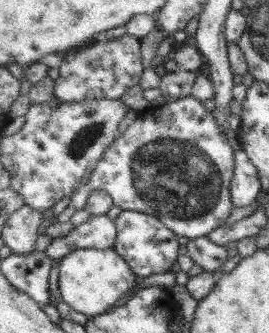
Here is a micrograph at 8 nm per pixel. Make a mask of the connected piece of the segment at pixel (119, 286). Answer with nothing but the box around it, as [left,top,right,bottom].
[59,249,136,317]

